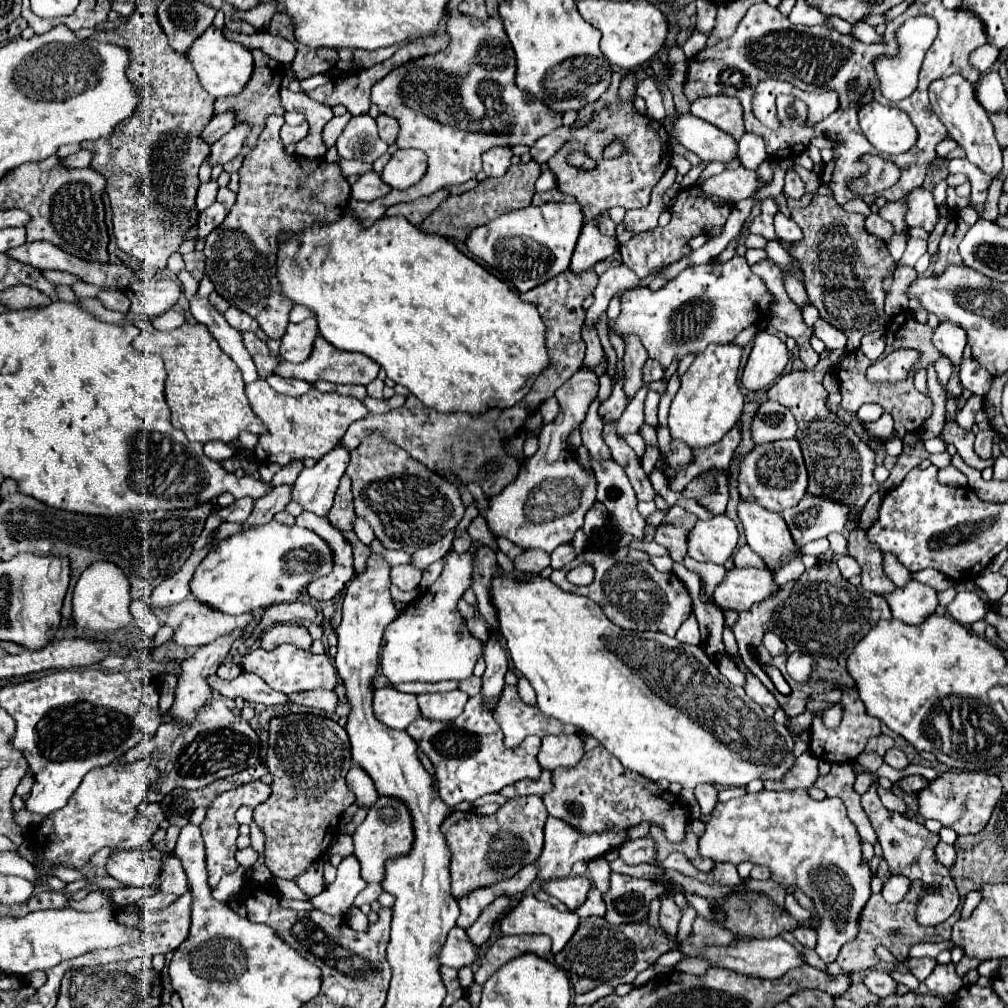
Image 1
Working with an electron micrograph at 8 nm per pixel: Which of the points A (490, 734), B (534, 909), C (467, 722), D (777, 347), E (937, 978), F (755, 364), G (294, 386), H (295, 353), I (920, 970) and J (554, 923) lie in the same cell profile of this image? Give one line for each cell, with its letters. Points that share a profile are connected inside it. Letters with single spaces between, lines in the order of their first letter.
A C
B J
D F
E
G
H
I

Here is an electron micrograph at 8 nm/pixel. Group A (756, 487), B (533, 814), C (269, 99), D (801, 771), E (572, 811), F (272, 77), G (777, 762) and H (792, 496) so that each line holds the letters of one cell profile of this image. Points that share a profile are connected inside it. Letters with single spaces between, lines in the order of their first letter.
A H
B
C F
D
E
G

